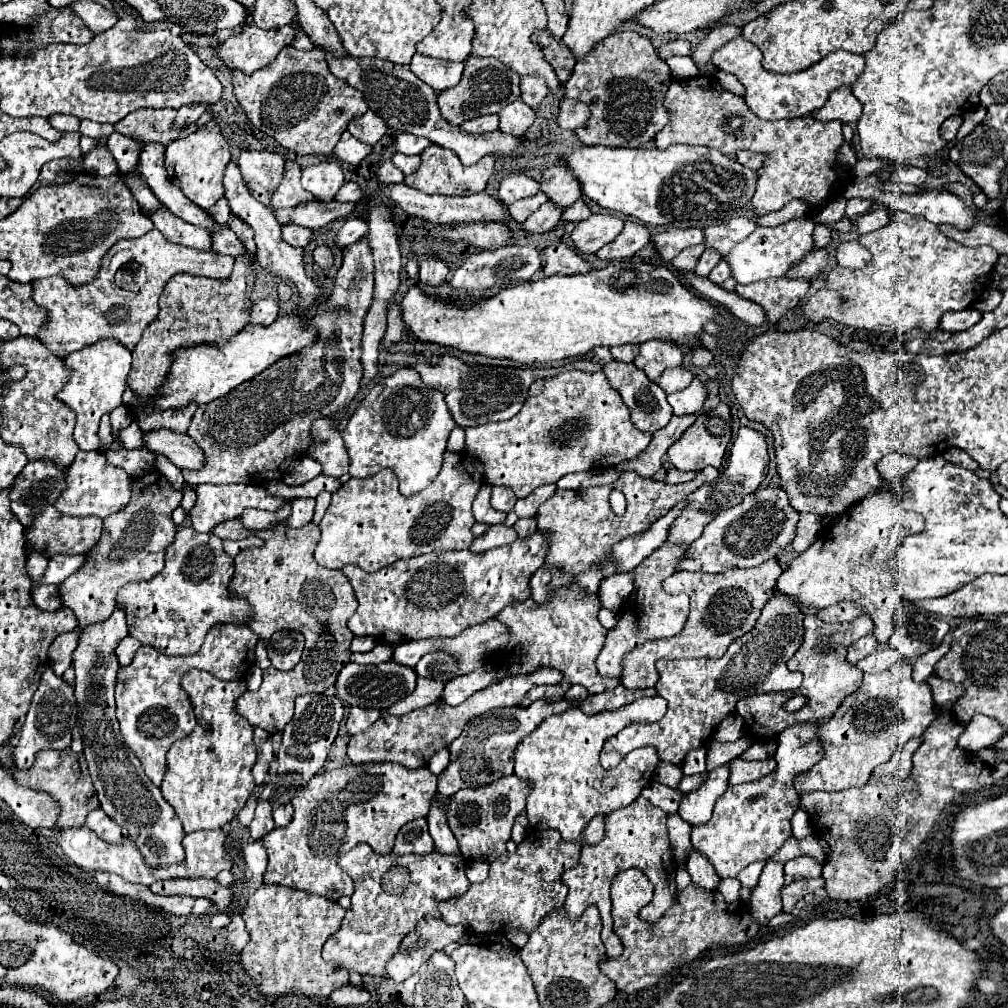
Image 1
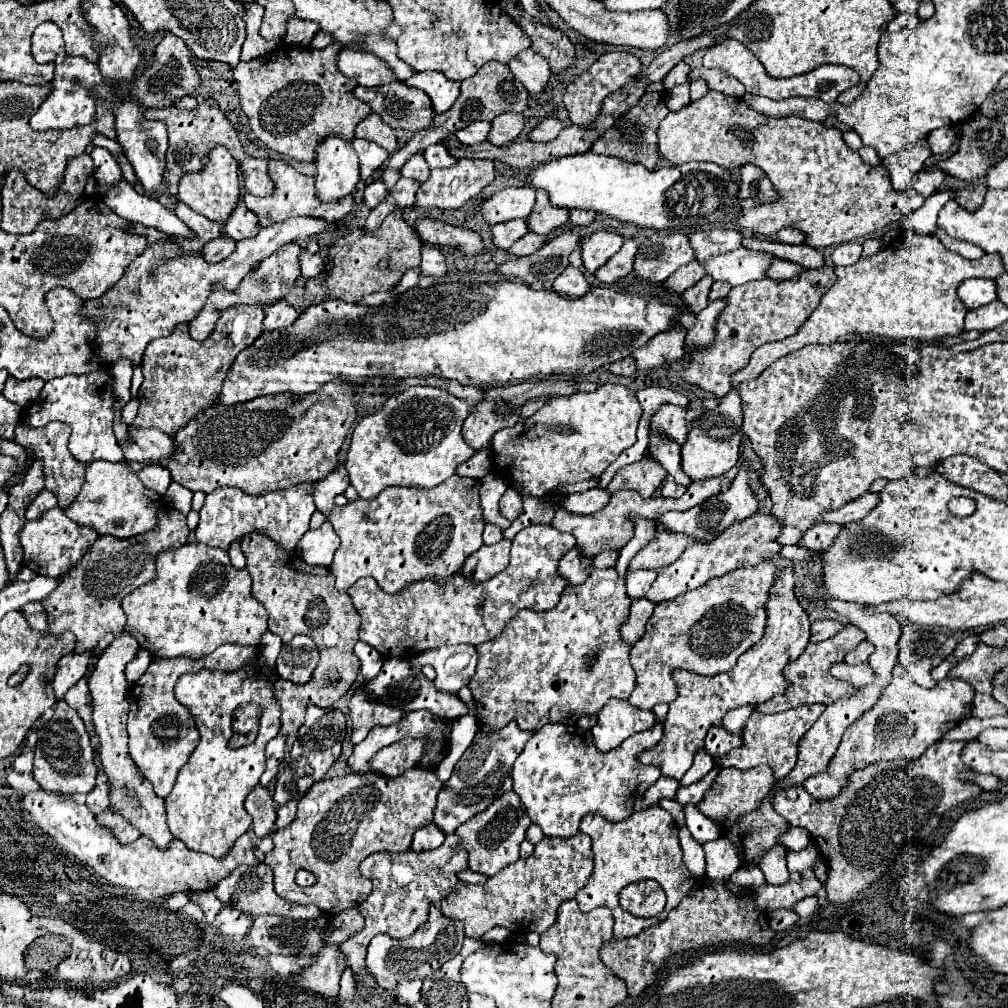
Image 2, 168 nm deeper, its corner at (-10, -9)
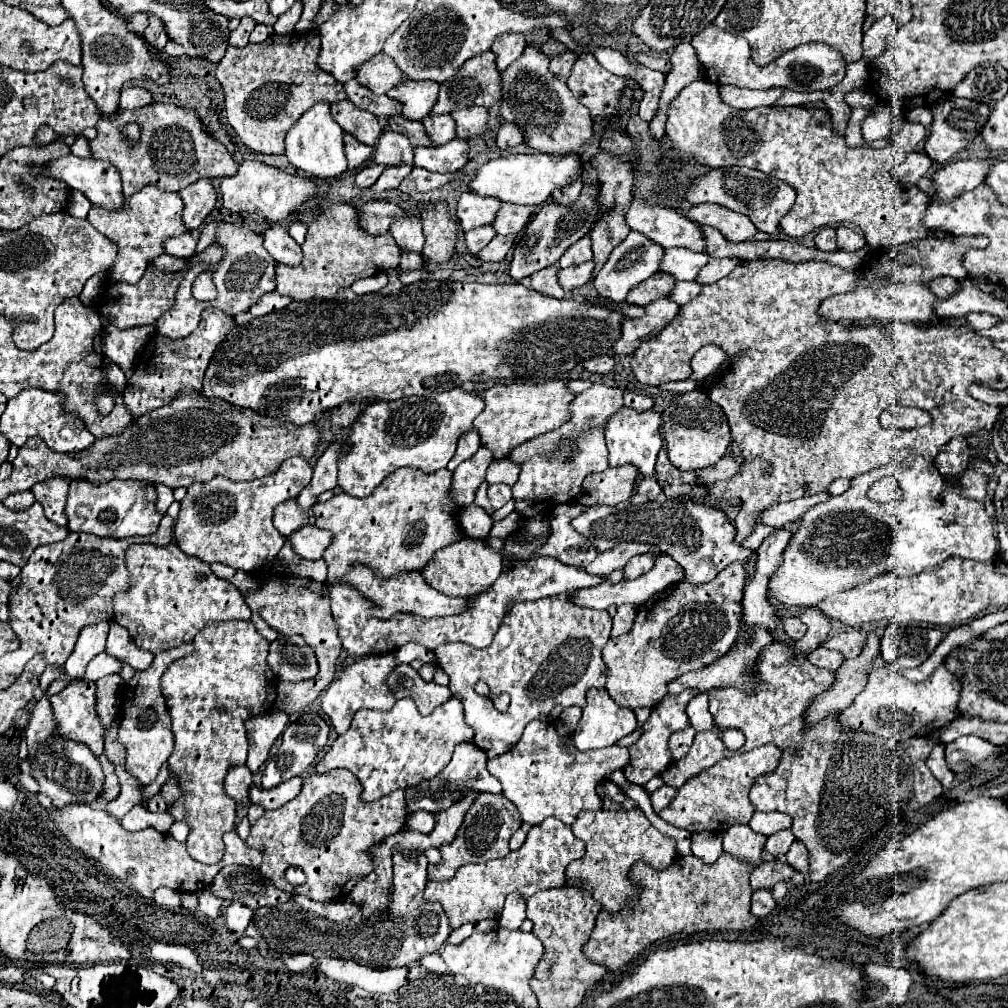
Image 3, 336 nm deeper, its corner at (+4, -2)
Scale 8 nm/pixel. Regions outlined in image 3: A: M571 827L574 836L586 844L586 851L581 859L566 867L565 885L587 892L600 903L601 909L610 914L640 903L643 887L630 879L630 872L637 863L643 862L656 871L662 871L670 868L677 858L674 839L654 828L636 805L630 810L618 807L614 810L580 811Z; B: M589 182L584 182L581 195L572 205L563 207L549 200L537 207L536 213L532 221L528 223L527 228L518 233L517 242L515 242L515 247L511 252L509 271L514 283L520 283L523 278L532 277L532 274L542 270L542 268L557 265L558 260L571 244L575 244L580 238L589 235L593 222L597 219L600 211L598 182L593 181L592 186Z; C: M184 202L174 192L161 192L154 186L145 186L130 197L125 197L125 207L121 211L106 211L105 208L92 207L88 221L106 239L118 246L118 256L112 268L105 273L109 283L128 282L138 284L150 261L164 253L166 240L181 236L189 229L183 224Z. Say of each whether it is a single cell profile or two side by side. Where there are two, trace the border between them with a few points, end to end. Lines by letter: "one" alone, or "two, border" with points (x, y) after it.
A: one
B: one
C: one

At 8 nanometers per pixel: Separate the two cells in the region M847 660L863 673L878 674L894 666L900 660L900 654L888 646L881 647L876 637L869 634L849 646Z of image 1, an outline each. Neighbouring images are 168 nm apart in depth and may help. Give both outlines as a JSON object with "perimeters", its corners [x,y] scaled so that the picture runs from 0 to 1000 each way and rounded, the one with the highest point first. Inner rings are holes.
{"perimeters":[[[[862,629],[859,632],[852,633],[850,637],[847,637],[842,641],[840,645],[840,655],[843,659],[848,660],[857,653],[867,649],[868,646],[874,644],[874,638],[871,638],[869,632],[866,629]]],[[[877,641],[848,660],[856,668],[871,669],[887,661],[891,655],[893,655],[893,649],[889,645],[883,645],[881,641]]]]}

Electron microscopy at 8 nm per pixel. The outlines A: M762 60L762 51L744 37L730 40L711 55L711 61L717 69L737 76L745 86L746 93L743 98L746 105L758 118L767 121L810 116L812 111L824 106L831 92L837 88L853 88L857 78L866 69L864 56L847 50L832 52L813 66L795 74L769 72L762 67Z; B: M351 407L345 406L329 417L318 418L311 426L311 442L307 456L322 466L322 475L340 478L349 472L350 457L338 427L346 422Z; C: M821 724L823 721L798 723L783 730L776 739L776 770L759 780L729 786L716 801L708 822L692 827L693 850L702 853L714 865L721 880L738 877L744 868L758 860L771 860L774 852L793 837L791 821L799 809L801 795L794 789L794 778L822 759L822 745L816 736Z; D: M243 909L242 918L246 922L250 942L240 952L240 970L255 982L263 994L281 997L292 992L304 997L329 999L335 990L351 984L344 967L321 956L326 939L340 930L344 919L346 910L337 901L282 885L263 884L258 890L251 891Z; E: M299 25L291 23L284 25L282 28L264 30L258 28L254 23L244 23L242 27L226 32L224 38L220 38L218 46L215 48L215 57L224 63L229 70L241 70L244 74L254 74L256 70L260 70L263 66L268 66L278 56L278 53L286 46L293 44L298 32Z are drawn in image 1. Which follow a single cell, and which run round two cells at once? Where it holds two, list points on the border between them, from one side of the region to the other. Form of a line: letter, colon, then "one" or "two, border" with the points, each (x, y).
A: one
B: one
C: one
D: one
E: one

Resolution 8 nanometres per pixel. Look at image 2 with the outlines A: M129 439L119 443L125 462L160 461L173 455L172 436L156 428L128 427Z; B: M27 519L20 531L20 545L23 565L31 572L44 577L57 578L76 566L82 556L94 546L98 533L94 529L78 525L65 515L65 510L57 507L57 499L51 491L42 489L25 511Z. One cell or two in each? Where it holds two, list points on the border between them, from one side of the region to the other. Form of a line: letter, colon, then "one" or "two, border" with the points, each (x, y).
A: one
B: two, border (56, 506), (46, 510), (37, 518), (27, 521)

